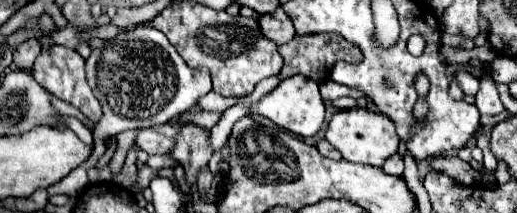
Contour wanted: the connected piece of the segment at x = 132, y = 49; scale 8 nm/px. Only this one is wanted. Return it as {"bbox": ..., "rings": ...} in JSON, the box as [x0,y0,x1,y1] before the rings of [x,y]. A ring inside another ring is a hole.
{"bbox":[47,25,211,197],"rings":[[[137,25],[135,31],[121,33],[115,39],[105,41],[103,47],[93,49],[91,57],[87,59],[87,83],[103,107],[103,117],[93,131],[93,153],[89,155],[89,161],[73,169],[69,177],[51,185],[47,189],[49,195],[77,197],[89,183],[87,169],[95,167],[99,157],[105,153],[107,137],[115,137],[127,129],[165,125],[171,119],[177,119],[181,113],[193,109],[197,99],[211,91],[211,77],[207,71],[195,71],[187,67],[169,39],[149,25]]]}

